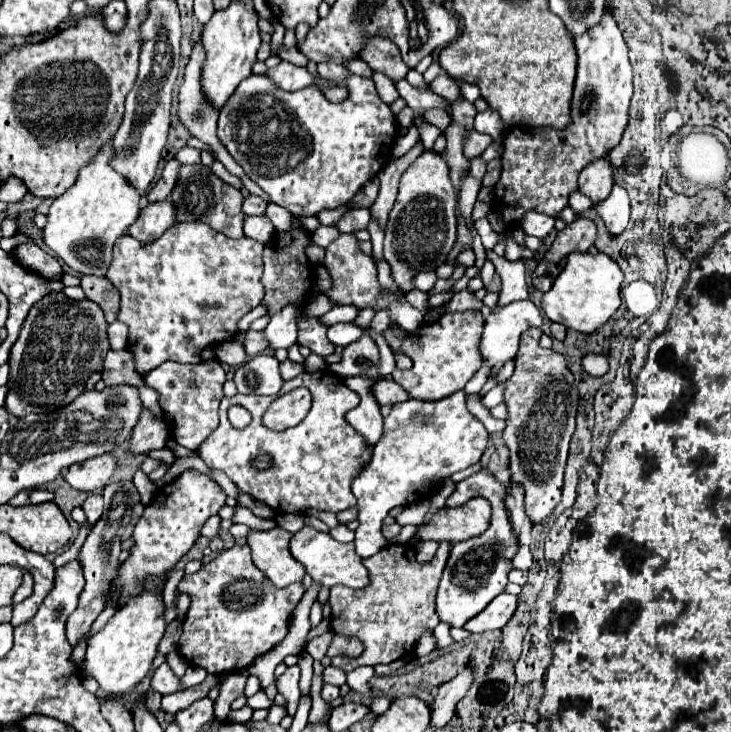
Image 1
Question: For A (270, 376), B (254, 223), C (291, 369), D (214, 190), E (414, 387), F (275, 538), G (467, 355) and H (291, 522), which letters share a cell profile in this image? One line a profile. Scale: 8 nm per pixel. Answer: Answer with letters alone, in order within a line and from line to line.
A
B
C
D
E G
F
H

